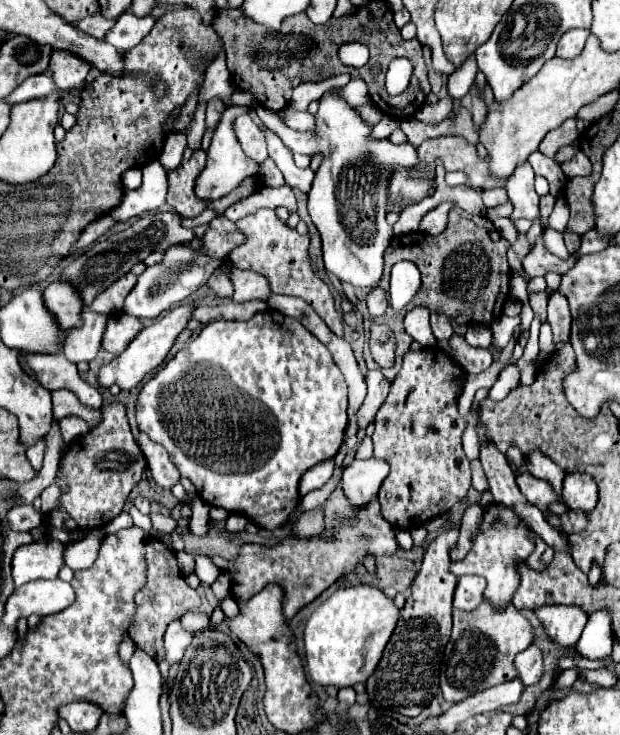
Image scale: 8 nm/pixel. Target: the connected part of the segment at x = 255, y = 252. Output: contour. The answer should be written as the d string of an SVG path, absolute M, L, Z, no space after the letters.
M266 208L238 220L236 226L248 236L248 240L246 244L232 250L228 260L242 270L256 270L264 274L270 280L274 294L298 296L306 300L336 336L344 336L344 322L342 322L342 316L334 308L334 298L328 286L312 272L310 256L308 256L308 242L310 242L308 234L300 236L296 230L290 230L286 224L278 220L274 210L266 210Z

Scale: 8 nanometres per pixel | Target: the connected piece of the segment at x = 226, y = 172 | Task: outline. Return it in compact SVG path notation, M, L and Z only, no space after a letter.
M232 106L224 112L222 116L222 122L218 124L216 132L214 132L214 138L212 138L212 144L208 148L208 158L206 158L206 168L200 172L200 176L196 178L196 186L194 186L194 192L200 200L204 202L214 202L222 196L226 196L228 192L232 192L242 180L250 178L250 176L256 176L258 174L258 162L248 158L242 148L240 148L240 142L236 140L234 136L234 130L232 130L232 120L236 116L240 116L242 112L236 110L236 106Z

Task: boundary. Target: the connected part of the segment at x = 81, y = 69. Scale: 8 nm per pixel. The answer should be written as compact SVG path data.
M54 50L50 58L50 70L56 86L62 92L82 92L86 86L90 64L72 52Z

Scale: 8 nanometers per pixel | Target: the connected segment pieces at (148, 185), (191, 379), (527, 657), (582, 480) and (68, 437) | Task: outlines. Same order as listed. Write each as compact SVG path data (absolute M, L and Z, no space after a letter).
M158 160L144 166L142 184L134 190L124 190L124 196L116 208L108 212L114 222L126 222L132 216L140 216L150 210L158 210L166 202L166 172Z
M264 310L256 316L252 316L250 320L244 322L230 322L230 320L216 320L206 324L200 334L190 340L172 360L168 360L168 364L156 372L140 390L138 398L136 398L136 422L140 432L148 434L152 442L160 444L166 448L166 452L170 454L172 464L180 470L180 474L184 478L188 478L198 496L210 504L210 506L222 506L228 512L238 512L244 514L246 518L250 518L252 522L256 522L260 528L266 530L276 530L278 526L282 526L296 510L298 510L298 482L300 476L310 470L312 466L330 460L336 456L340 444L342 444L342 436L344 436L344 428L348 422L348 390L346 390L346 382L342 372L336 368L328 348L324 348L324 344L320 344L298 320L292 320L290 316L284 316L282 312L276 310Z
M528 646L524 652L520 652L514 660L514 668L518 672L518 678L524 682L524 686L532 686L542 676L542 652L538 646Z
M566 474L562 488L562 502L570 510L590 512L598 502L598 488L588 474Z
M68 416L64 420L60 420L60 430L62 430L62 436L64 436L64 442L72 442L76 436L82 436L90 430L90 426L78 418L78 416Z

